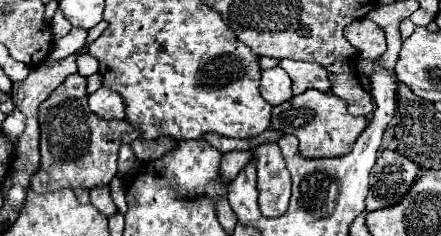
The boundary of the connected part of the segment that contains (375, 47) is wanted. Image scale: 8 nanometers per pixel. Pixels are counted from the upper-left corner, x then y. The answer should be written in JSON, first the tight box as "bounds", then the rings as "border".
{"bounds":[344,19,386,61],"border":[[[370,19],[352,21],[348,27],[344,27],[344,37],[358,49],[362,59],[374,61],[386,51],[384,31]]]}

